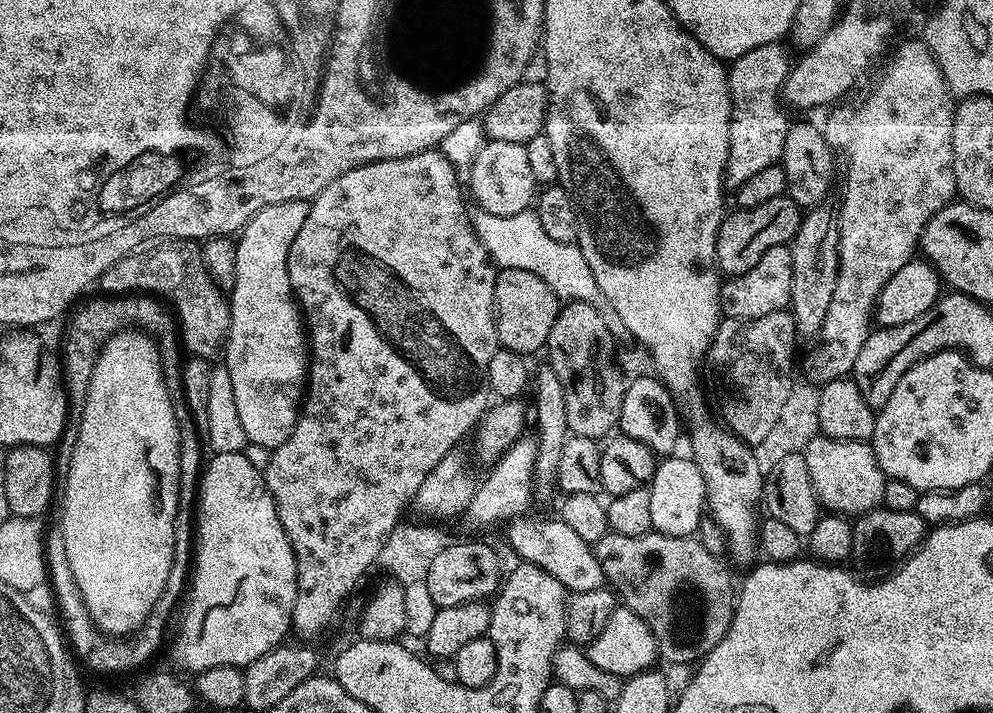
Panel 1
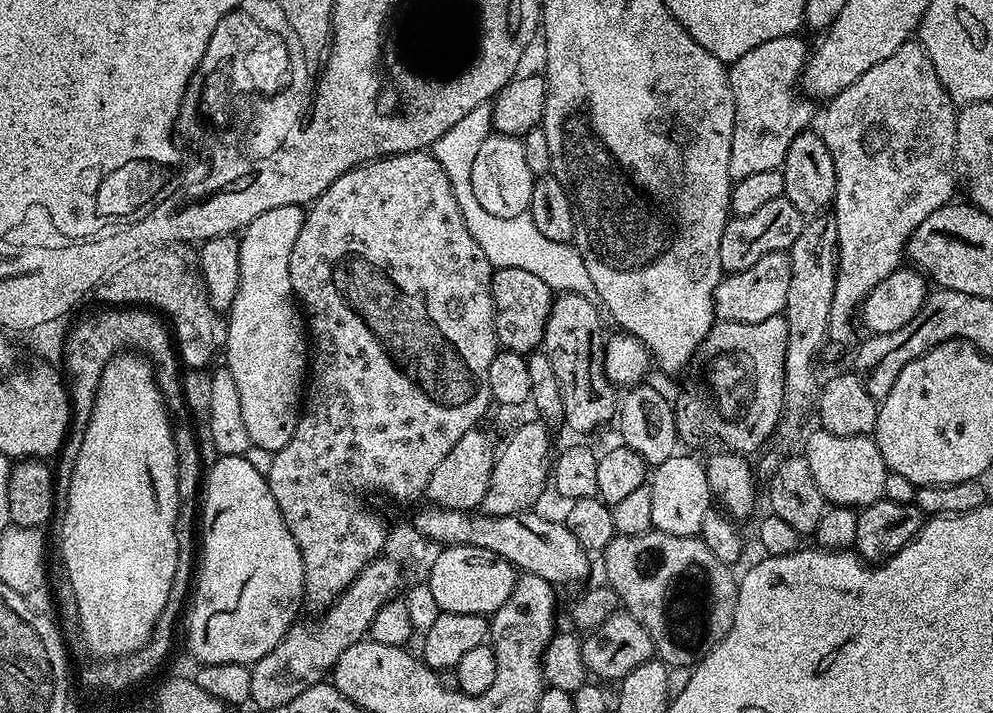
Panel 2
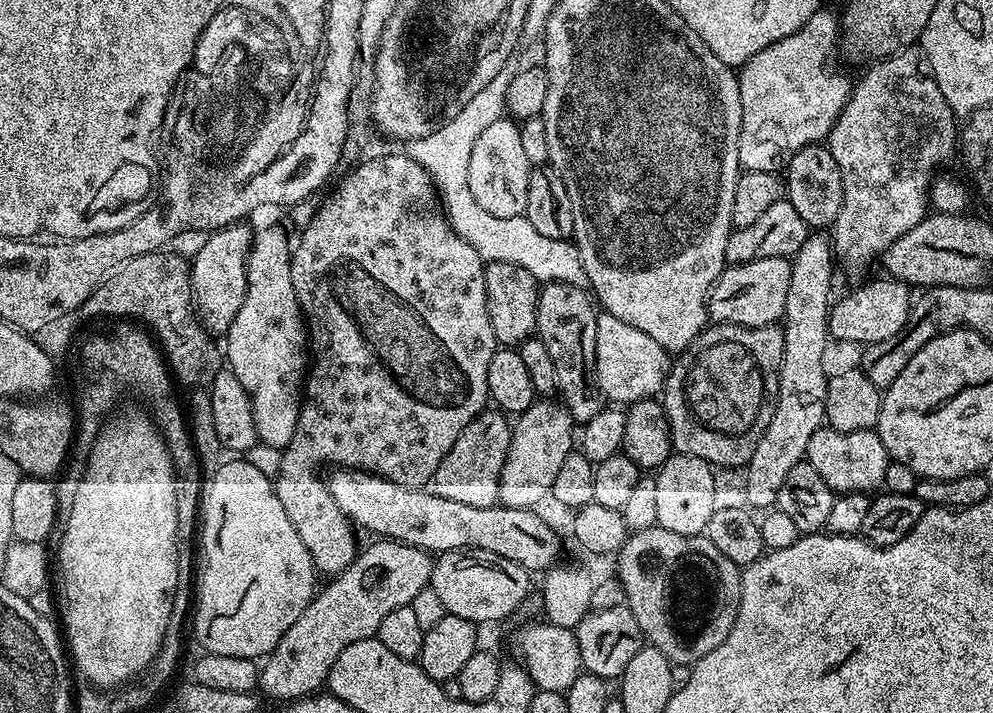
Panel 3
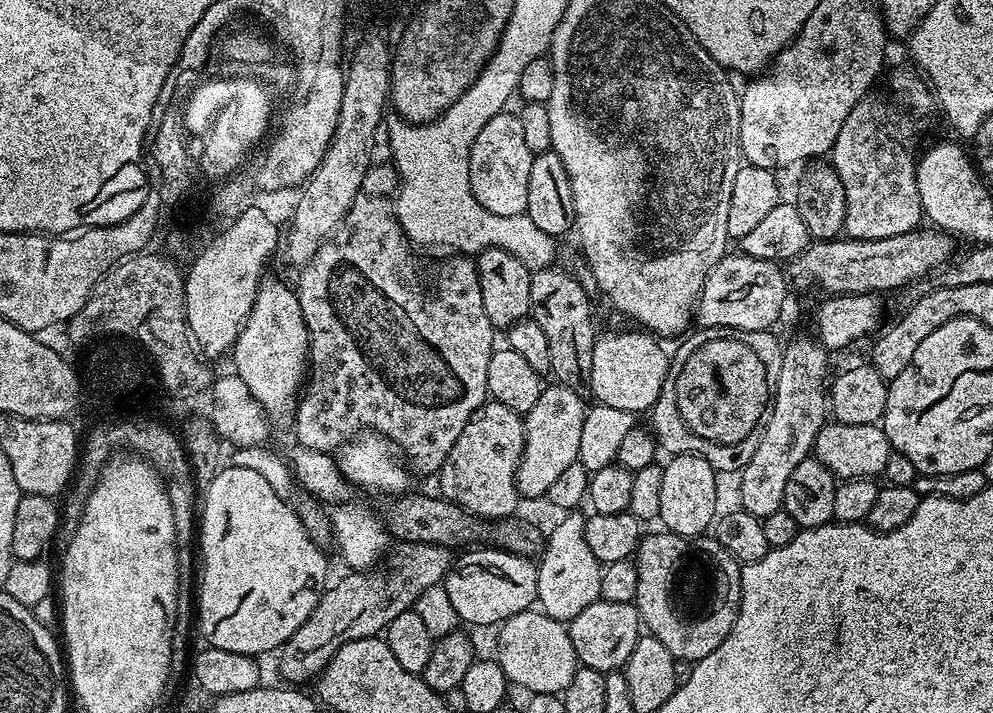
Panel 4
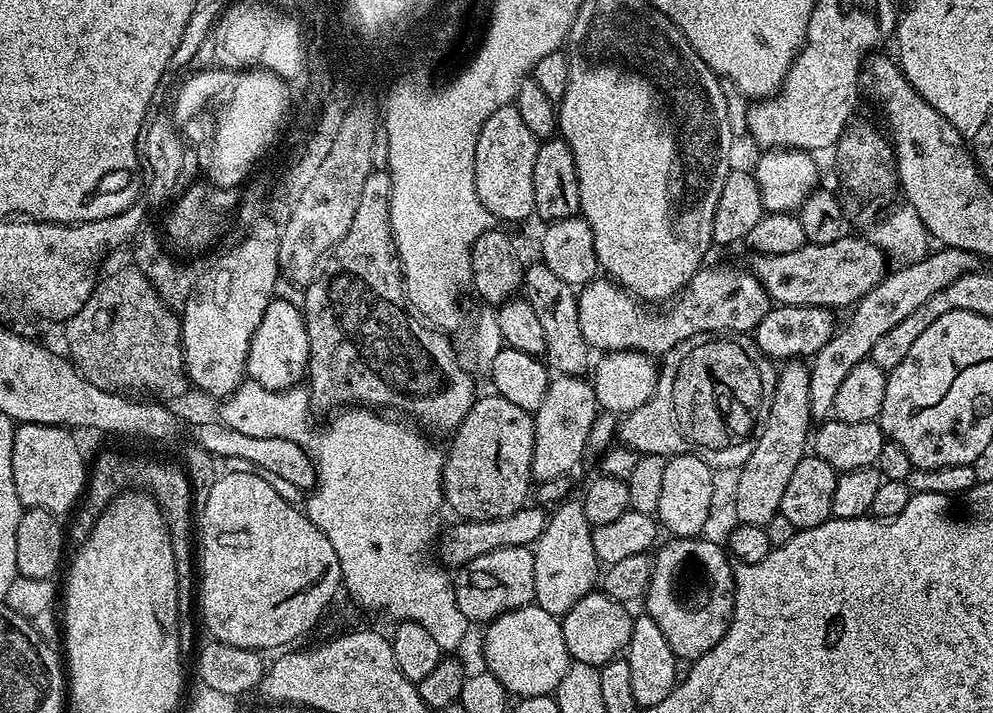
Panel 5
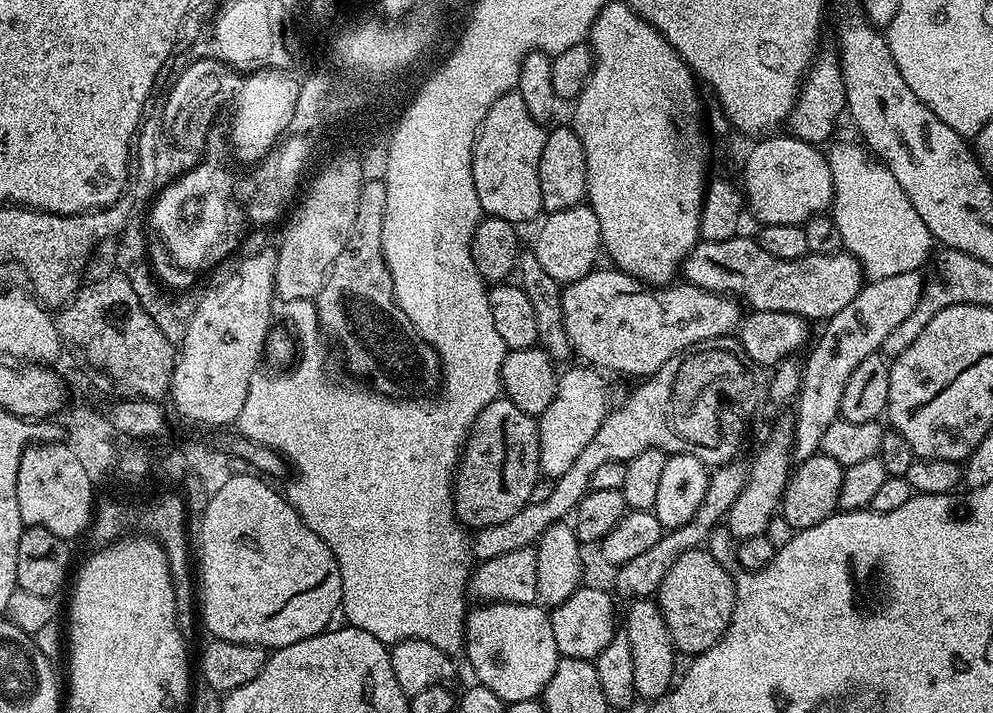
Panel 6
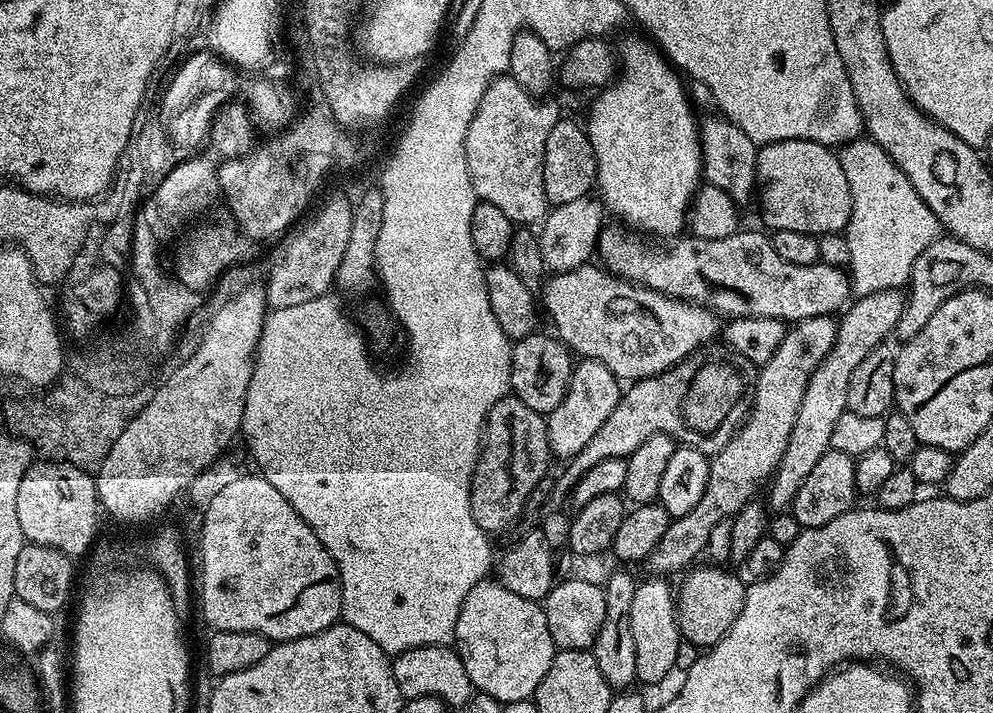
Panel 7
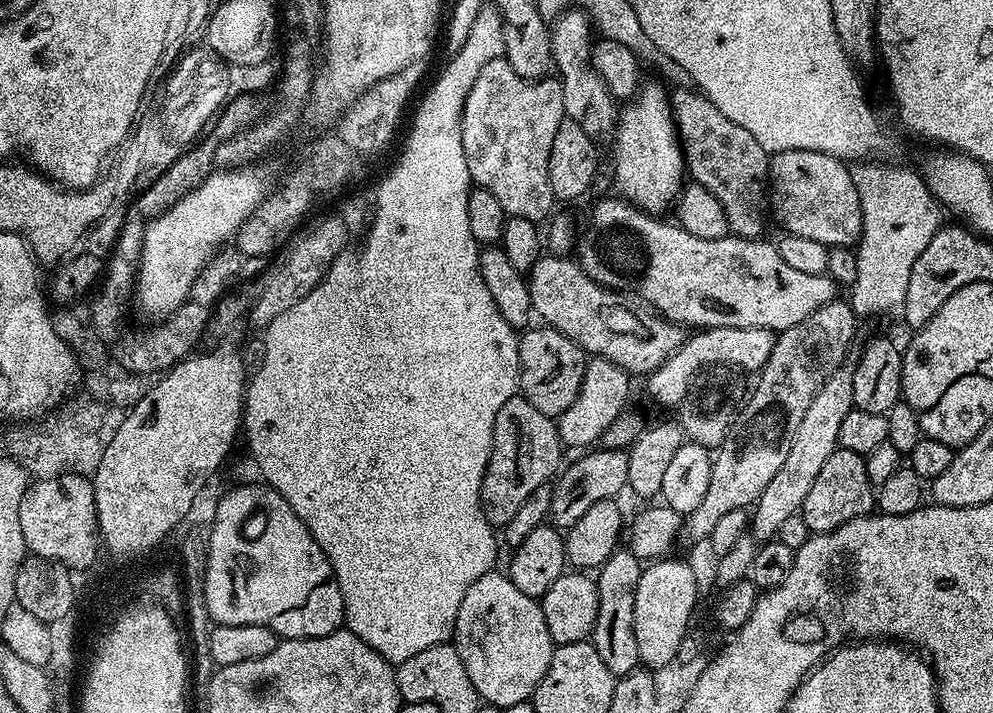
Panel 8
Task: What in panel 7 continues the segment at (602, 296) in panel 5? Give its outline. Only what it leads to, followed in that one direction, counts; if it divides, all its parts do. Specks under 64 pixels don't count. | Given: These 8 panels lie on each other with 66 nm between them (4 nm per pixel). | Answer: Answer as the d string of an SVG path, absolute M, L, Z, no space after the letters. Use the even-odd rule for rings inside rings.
M589 262L569 272L558 272L547 277L542 288L542 308L552 319L555 335L568 345L577 357L602 362L621 382L635 382L669 372L680 360L703 349L712 339L717 339L722 328L722 320L711 308L700 304L690 304L687 300L677 300L614 276L595 263Z

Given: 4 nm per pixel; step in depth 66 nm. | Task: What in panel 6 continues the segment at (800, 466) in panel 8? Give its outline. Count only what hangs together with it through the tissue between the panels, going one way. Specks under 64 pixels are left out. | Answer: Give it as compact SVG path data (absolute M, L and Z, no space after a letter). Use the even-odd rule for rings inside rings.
M919 271L895 274L865 283L860 292L838 314L829 316L823 325L824 333L811 345L812 353L802 360L800 373L800 390L794 397L796 416L792 427L792 459L799 462L817 455L820 443L830 427L840 415L842 393L846 390L846 382L850 382L850 374L854 374L854 366L865 358L877 355L886 342L886 334L890 334L908 315L924 293L925 277Z

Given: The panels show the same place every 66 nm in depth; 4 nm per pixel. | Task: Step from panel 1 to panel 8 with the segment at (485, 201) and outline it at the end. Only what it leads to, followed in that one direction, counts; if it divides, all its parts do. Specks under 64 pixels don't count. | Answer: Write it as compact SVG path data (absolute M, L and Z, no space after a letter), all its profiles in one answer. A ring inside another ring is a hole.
M503 58L492 60L482 74L474 78L474 86L464 99L462 122L462 150L466 154L466 166L475 187L490 190L502 205L505 217L517 216L544 222L553 215L554 197L550 186L550 146L554 146L554 134L566 119L562 102L562 84L559 79L524 80Z

